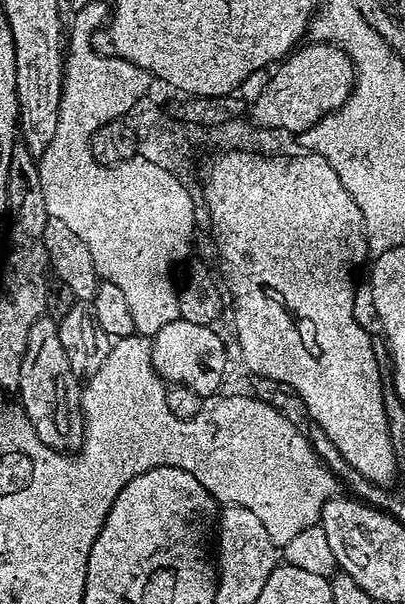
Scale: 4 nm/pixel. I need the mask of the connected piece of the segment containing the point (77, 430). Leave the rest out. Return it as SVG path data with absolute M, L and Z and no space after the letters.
M42 316L31 324L16 393L21 394L19 404L31 420L31 428L35 428L39 440L43 440L47 448L76 452L85 443L85 414L81 410L83 386L75 372L71 372L71 364L67 364L67 352L63 352L57 324L58 319L48 316Z

